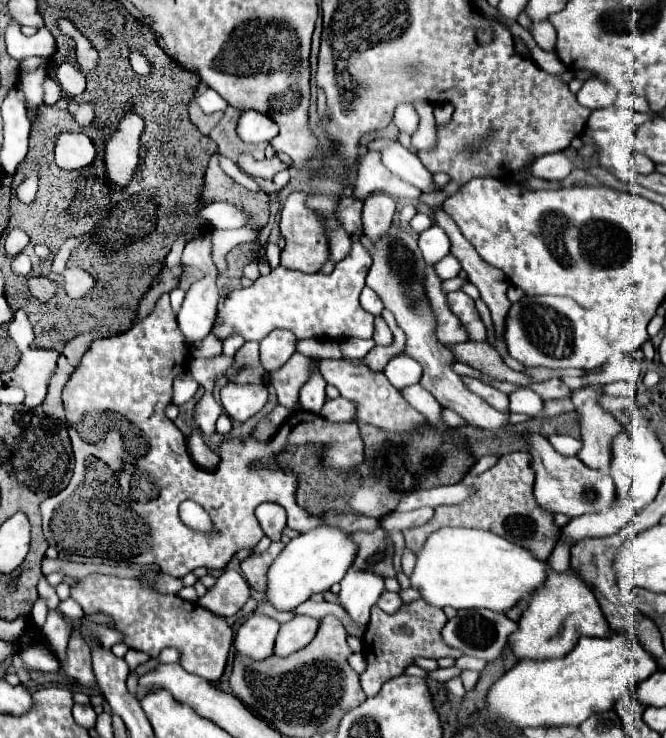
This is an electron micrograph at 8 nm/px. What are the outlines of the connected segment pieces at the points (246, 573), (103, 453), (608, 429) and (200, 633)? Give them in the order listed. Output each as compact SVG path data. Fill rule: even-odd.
M271 542L271 546L261 554L251 554L249 558L241 560L241 574L249 582L251 588L257 592L265 590L265 574L267 566L273 562L273 558L283 550L283 542Z
M161 294L161 298L155 302L155 308L137 324L133 324L131 330L119 334L119 336L113 336L113 338L105 338L105 340L99 340L99 342L93 342L91 348L85 352L85 356L81 358L79 366L75 368L75 372L71 374L71 378L67 380L65 388L63 388L63 408L65 408L65 416L69 420L69 438L71 438L71 444L73 444L73 454L75 454L75 470L73 470L73 478L69 482L69 486L59 492L57 496L53 498L47 498L43 504L41 504L41 516L43 516L43 534L45 534L45 540L49 542L49 546L57 548L59 554L65 554L65 556L71 556L71 554L77 554L77 556L99 556L99 558L107 558L107 560L117 560L117 562L129 562L129 564L157 564L163 574L169 574L173 578L183 578L187 572L203 566L203 568L225 568L227 562L233 558L233 554L237 554L241 548L249 548L249 546L257 546L257 542L263 538L263 530L259 528L257 524L257 518L255 518L255 506L261 504L261 502L277 502L285 508L287 513L287 526L291 530L297 530L299 534L305 534L307 530L313 530L315 526L321 526L321 520L319 518L311 518L305 510L301 510L295 502L295 490L297 490L297 476L293 472L287 472L283 470L279 464L275 464L275 458L279 452L283 452L287 446L303 446L303 444L317 444L323 454L321 454L321 464L327 466L327 468L339 468L343 472L349 472L353 468L357 468L363 460L365 460L364 443L359 436L359 428L357 428L357 422L345 422L345 424L331 424L327 420L323 420L319 414L307 414L305 410L295 410L283 426L279 426L279 430L275 432L275 436L261 444L261 442L255 442L253 438L245 438L245 440L225 440L221 446L219 446L219 452L221 452L221 464L217 468L217 472L207 472L207 470L201 470L193 464L193 460L189 458L187 454L187 448L185 448L185 436L177 430L177 426L165 418L163 410L171 404L173 400L173 378L185 370L185 360L187 360L187 354L189 354L189 346L185 344L185 338L177 326L177 318L169 306L169 294ZM183 500L193 500L193 502L199 502L205 512L211 516L213 520L213 526L215 526L215 532L211 534L201 534L201 532L193 532L191 528L187 528L181 520L179 520L179 514L177 514L177 506L183 502Z
M589 384L589 386L583 386L579 390L573 392L571 400L579 412L579 424L581 424L581 440L583 440L583 450L577 454L581 458L581 462L585 462L585 466L593 468L593 470L601 470L601 472L607 472L609 470L609 464L611 464L611 442L617 434L623 432L623 424L611 414L607 412L601 404L599 404L599 398L601 398L603 390L599 384Z
M89 574L79 578L71 586L71 598L81 604L85 616L105 614L113 622L113 628L123 634L123 644L129 648L157 658L163 648L173 646L181 652L179 664L187 672L209 682L221 678L233 644L233 632L223 616L217 616L199 604L191 604L177 594L161 594L145 586L141 580L105 574Z

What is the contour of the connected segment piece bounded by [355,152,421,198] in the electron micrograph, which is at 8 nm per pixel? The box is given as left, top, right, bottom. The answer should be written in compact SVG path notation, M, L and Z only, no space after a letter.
M367 152L359 160L357 168L357 180L355 180L355 196L363 198L371 192L385 192L390 196L417 198L421 194L419 188L407 184L395 174L389 174L385 166L379 162L377 152Z

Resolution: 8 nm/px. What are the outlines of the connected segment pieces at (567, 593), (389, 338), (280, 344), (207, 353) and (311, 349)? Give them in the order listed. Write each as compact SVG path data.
M551 570L543 586L529 596L527 608L523 610L517 626L519 628L509 636L507 642L517 660L563 658L581 636L611 636L611 628L595 596L591 594L591 590L587 590L587 586L583 586L583 582L579 582L579 576L573 570L569 570L567 574L557 574Z
M381 316L375 318L375 334L373 334L373 340L379 346L389 346L393 342L393 334L391 334L389 326L385 324L385 320Z
M273 330L261 340L261 364L265 372L275 372L287 362L287 330Z
M209 334L205 340L197 342L193 348L191 348L191 356L193 358L215 358L221 354L221 342Z
M299 340L297 352L309 356L309 358L343 358L339 344L331 340Z

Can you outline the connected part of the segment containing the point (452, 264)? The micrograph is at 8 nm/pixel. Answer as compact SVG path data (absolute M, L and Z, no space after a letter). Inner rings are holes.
M447 254L447 258L443 258L443 260L439 260L439 262L435 264L435 272L437 272L437 276L443 278L443 280L455 278L455 276L459 274L459 262L457 262L457 258L455 258L453 254Z

